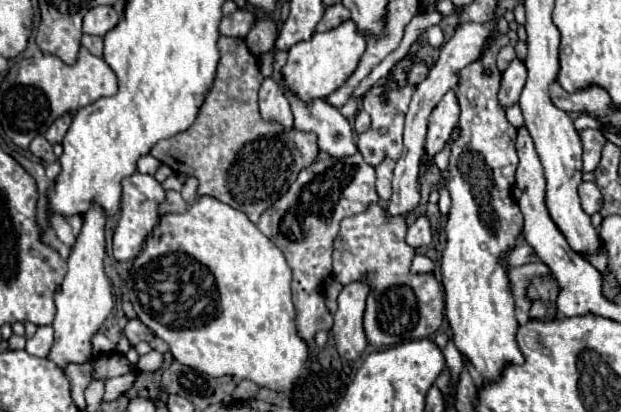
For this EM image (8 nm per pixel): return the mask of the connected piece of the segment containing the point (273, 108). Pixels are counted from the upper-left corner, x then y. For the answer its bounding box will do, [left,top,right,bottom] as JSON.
[260,77,292,133]

